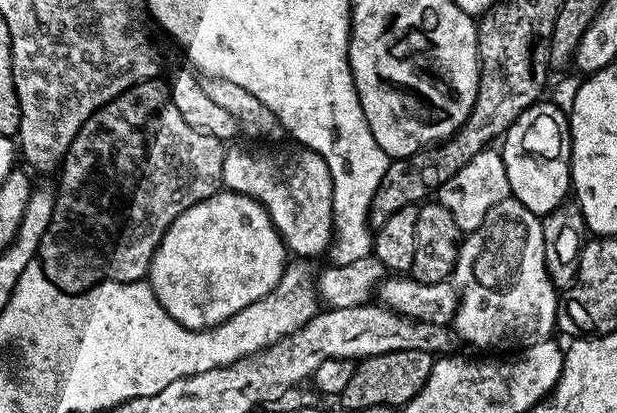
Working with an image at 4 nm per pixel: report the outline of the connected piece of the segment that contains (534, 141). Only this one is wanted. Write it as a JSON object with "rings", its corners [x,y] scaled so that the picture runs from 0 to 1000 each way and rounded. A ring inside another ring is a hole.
{"rings":[[[891,242],[859,257],[825,310],[810,344],[817,416],[823,416],[827,467],[849,504],[874,523],[919,487],[927,460],[924,426],[924,288]]]}

